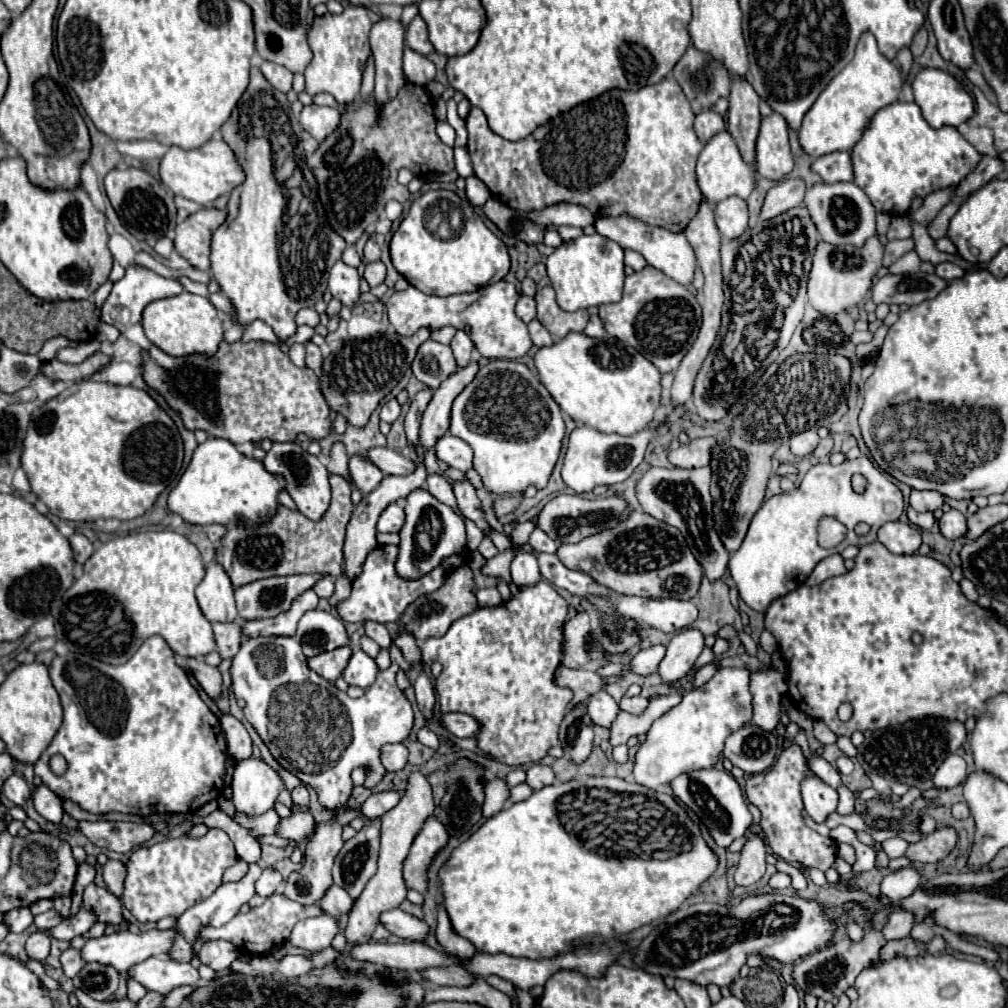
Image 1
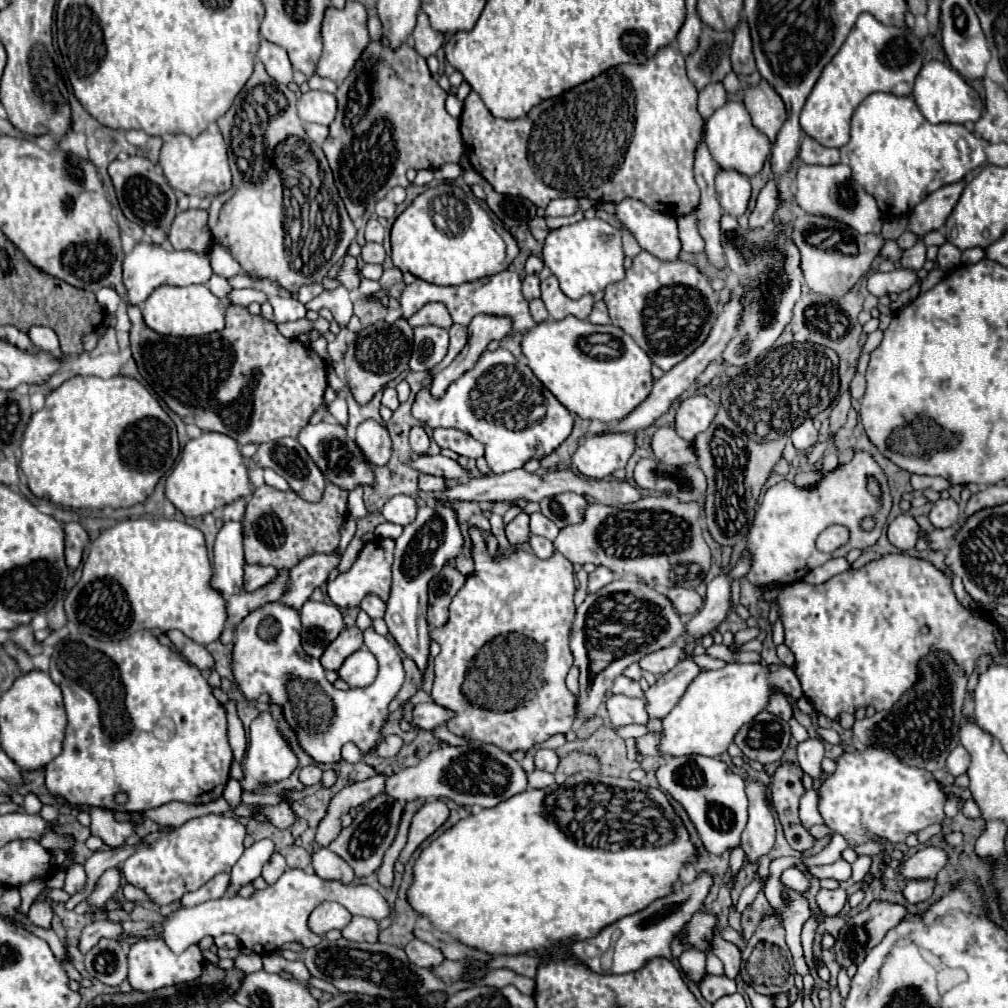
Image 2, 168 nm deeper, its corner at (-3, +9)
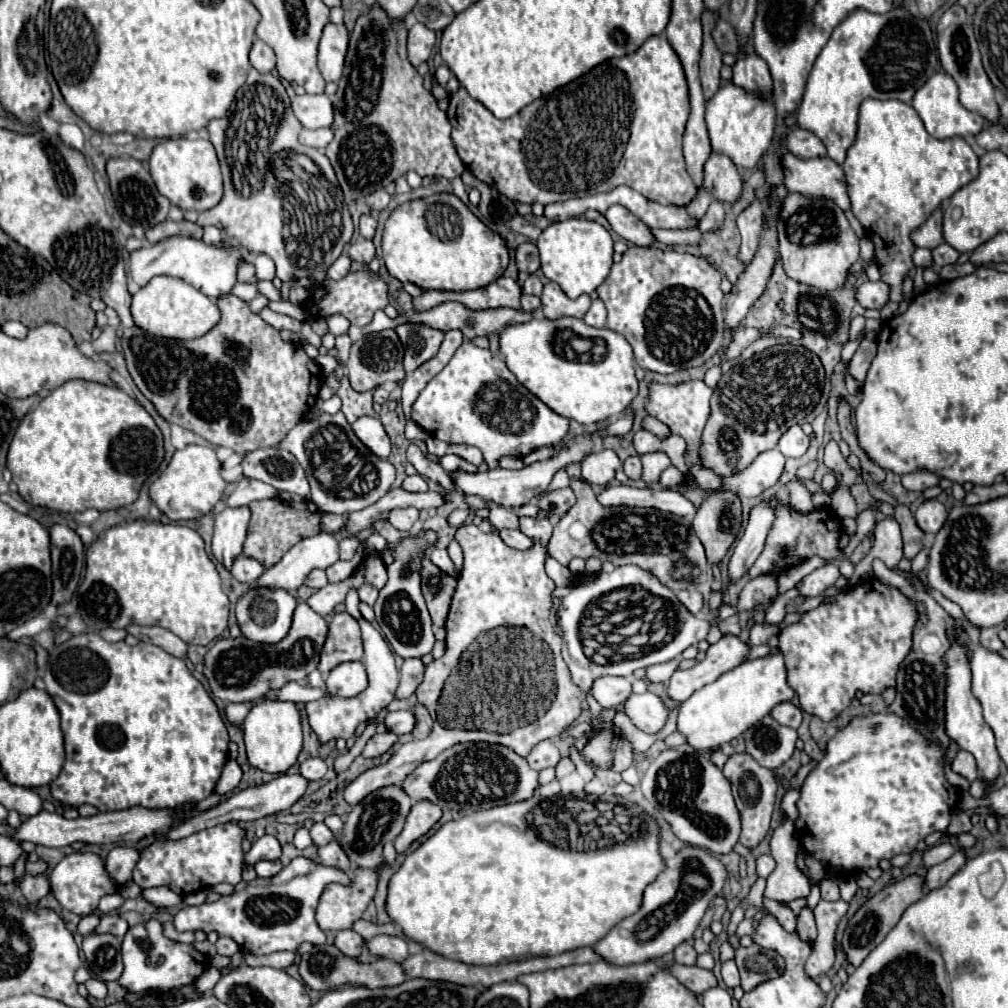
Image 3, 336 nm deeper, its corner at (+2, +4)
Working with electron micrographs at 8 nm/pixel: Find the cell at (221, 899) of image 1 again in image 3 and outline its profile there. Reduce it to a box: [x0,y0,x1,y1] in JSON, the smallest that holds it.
[243,835,281,867]

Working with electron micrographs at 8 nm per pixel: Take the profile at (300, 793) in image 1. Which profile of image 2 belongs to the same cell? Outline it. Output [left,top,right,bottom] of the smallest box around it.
[300,764,322,786]

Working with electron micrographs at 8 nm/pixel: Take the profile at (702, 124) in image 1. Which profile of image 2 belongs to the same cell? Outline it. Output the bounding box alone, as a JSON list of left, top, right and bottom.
[698,82,726,118]

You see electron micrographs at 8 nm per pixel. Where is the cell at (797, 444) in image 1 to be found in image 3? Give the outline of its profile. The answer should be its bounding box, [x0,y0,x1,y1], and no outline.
[777,425,809,457]

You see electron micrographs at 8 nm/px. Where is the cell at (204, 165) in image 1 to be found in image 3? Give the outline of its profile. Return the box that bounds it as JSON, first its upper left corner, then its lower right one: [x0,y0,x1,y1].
[149,137,223,211]

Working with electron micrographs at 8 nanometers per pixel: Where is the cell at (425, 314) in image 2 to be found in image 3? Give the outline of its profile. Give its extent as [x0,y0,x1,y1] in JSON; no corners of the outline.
[363,303,533,339]

